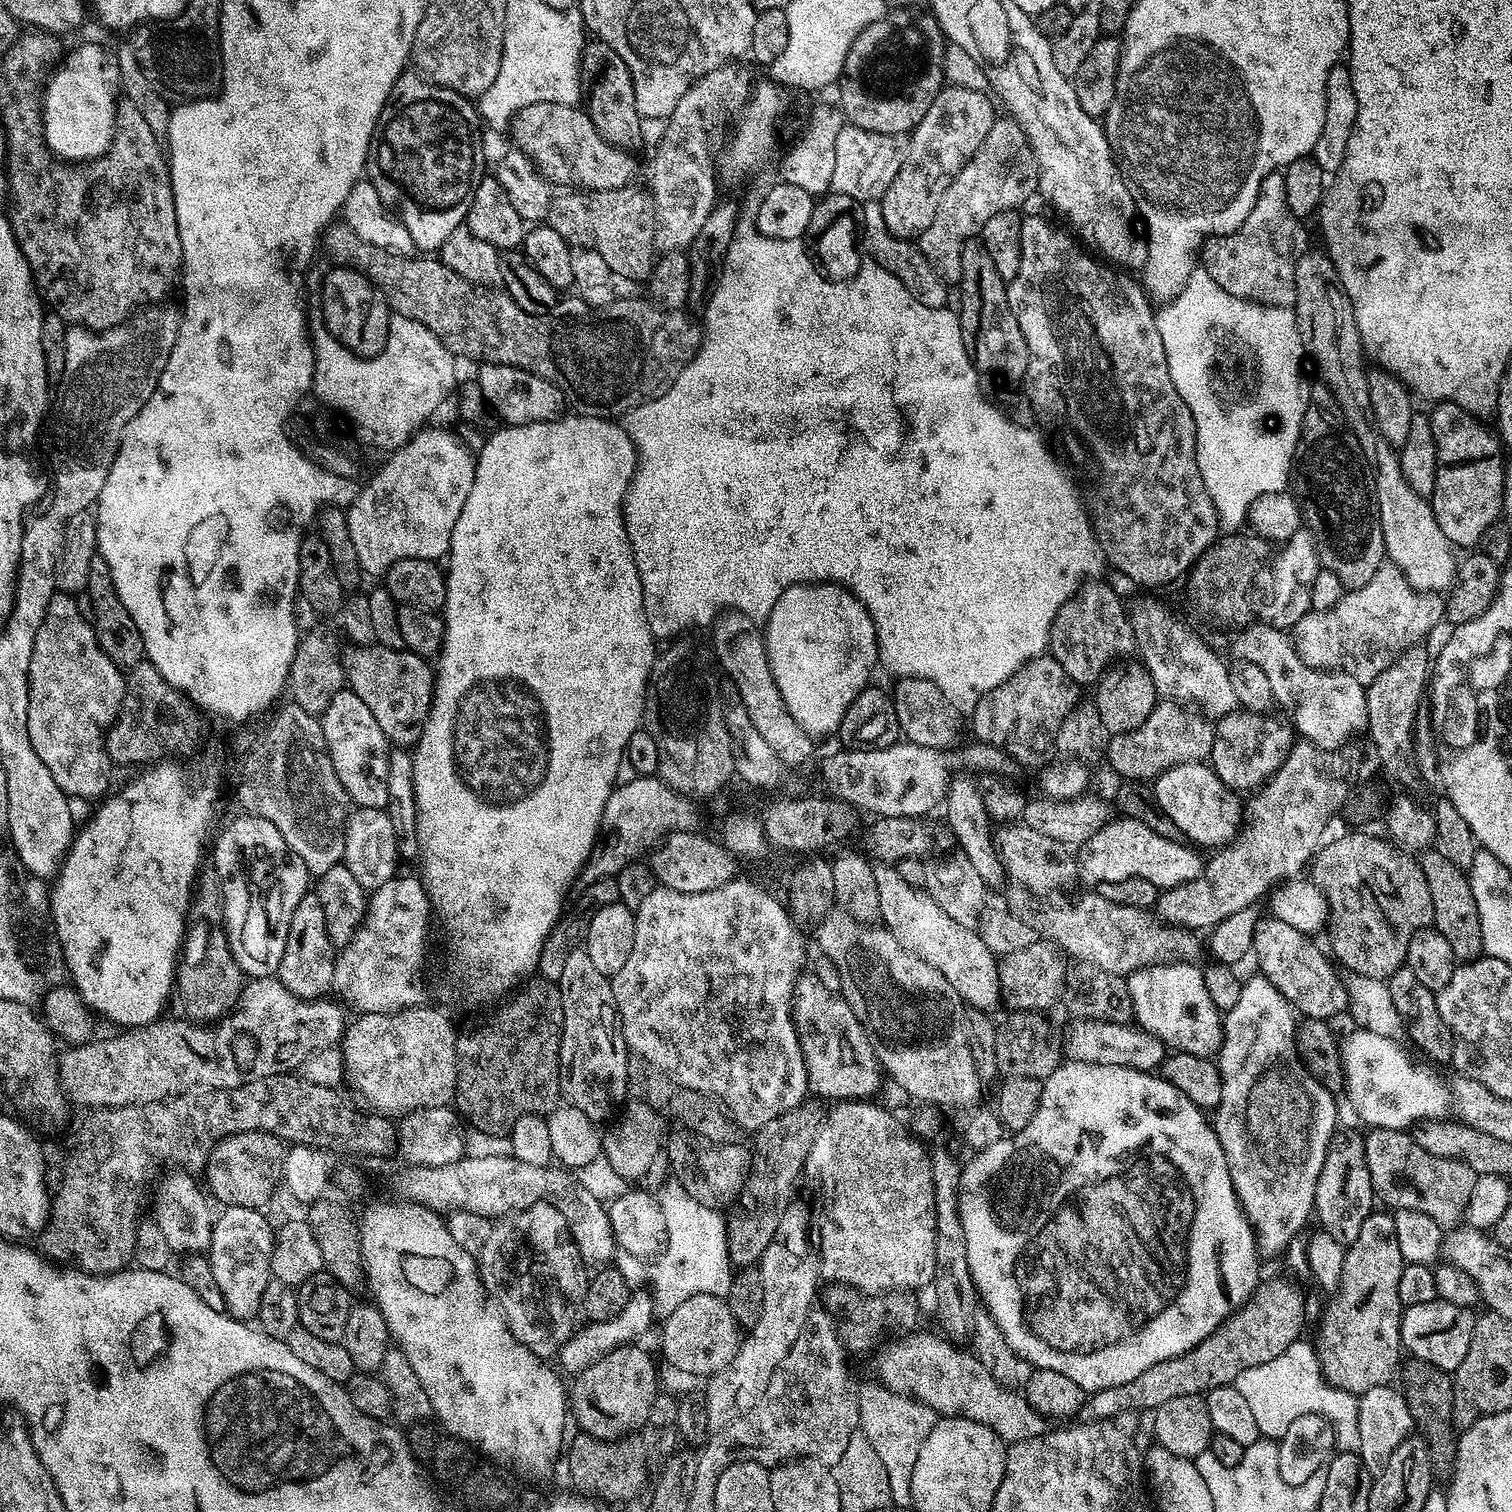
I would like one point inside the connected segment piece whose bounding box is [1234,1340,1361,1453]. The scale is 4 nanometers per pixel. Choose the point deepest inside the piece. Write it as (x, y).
(1290, 1386)

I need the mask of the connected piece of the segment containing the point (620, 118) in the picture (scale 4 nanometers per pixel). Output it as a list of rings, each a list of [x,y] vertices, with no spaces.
[[[599,42],[589,43],[582,57],[582,72],[585,77],[592,76],[592,85],[586,88],[586,111],[594,122],[598,134],[606,138],[613,148],[631,150],[640,144],[640,124],[642,118],[638,114],[638,106],[634,98],[634,82],[630,78],[630,70],[610,46]]]

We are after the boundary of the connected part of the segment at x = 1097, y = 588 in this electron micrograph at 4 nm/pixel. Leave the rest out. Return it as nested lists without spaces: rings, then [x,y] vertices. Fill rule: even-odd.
[[[1100,578],[1080,584],[1068,601],[1061,605],[1048,630],[1047,651],[1059,662],[1062,670],[1066,670],[1068,679],[1077,685],[1095,685],[1113,659],[1112,651],[1127,640],[1129,643],[1132,636],[1125,604],[1116,597],[1110,585],[1096,579]]]

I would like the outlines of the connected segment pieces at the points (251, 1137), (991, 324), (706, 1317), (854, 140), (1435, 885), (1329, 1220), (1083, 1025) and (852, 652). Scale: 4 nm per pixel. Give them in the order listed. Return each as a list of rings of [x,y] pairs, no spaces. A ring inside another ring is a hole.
[[[238,1132],[224,1136],[207,1149],[208,1165],[204,1168],[204,1176],[208,1179],[206,1188],[213,1197],[221,1200],[221,1205],[233,1208],[265,1207],[264,1203],[272,1196],[272,1187],[281,1179],[282,1165],[286,1148],[280,1137],[271,1132]]]
[[[979,238],[967,240],[962,246],[962,266],[978,264],[978,276],[976,276],[976,288],[978,288],[978,300],[980,300],[980,310],[978,310],[978,350],[974,350],[971,356],[972,365],[981,374],[993,372],[996,376],[1001,376],[1001,381],[1016,382],[1023,381],[1028,375],[1028,347],[1026,338],[1010,310],[1008,301],[1008,289],[1006,281],[994,270],[994,261],[990,254],[986,254],[984,243]]]
[[[695,1294],[664,1318],[662,1326],[664,1329],[660,1332],[660,1348],[665,1358],[688,1376],[707,1378],[730,1366],[742,1343],[741,1321],[737,1320],[723,1296]]]
[[[845,123],[838,134],[838,143],[834,146],[834,178],[831,191],[837,197],[849,196],[853,202],[879,200],[884,191],[894,182],[894,174],[904,161],[905,149],[895,136],[874,134],[858,126]]]
[[[1424,850],[1418,859],[1425,874],[1426,886],[1430,888],[1433,898],[1433,920],[1437,932],[1450,942],[1450,950],[1454,950],[1457,961],[1467,962],[1480,959],[1484,952],[1482,942],[1482,922],[1478,918],[1478,906],[1474,902],[1474,894],[1470,890],[1470,882],[1466,872],[1435,850]]]
[[[1341,1127],[1333,1131],[1328,1141],[1328,1149],[1322,1162],[1322,1170],[1316,1183],[1315,1219],[1320,1219],[1319,1227],[1330,1233],[1339,1244],[1350,1245],[1358,1238],[1362,1222],[1374,1211],[1374,1193],[1370,1182],[1370,1170],[1366,1166],[1364,1136],[1352,1128]]]
[[[1072,1018],[1067,1022],[1069,1024],[1064,1032],[1064,1048],[1062,1044],[1062,1056],[1065,1061],[1074,1064],[1122,1066],[1139,1072],[1149,1072],[1157,1069],[1165,1059],[1166,1045],[1154,1034],[1145,1032],[1139,1026],[1079,1018]]]
[[[792,584],[789,588],[785,588],[781,592],[778,602],[774,602],[774,606],[770,610],[768,619],[762,628],[764,634],[764,645],[766,646],[766,654],[770,662],[770,674],[774,674],[774,682],[778,686],[778,690],[782,694],[782,702],[786,702],[786,710],[790,710],[790,718],[794,718],[794,722],[798,724],[804,735],[809,738],[817,738],[816,736],[828,736],[839,733],[840,723],[846,714],[846,710],[850,706],[850,702],[854,702],[856,695],[863,689],[869,687],[872,676],[872,667],[878,664],[878,649],[876,647],[876,627],[870,618],[870,614],[862,606],[862,602],[854,593],[842,588],[836,584]]]

